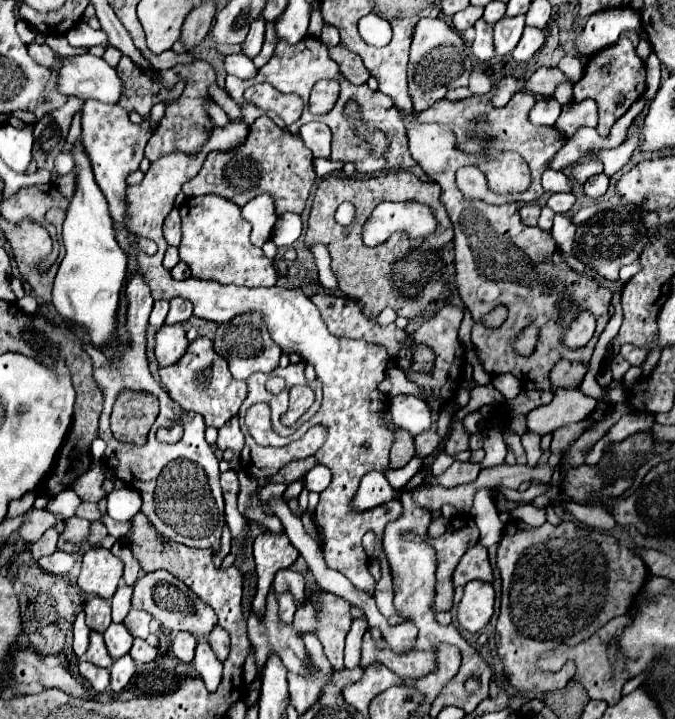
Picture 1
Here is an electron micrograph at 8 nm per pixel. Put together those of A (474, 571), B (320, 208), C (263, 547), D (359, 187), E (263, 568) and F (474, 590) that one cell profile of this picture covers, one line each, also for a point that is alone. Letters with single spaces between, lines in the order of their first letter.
A
B D
C E
F

